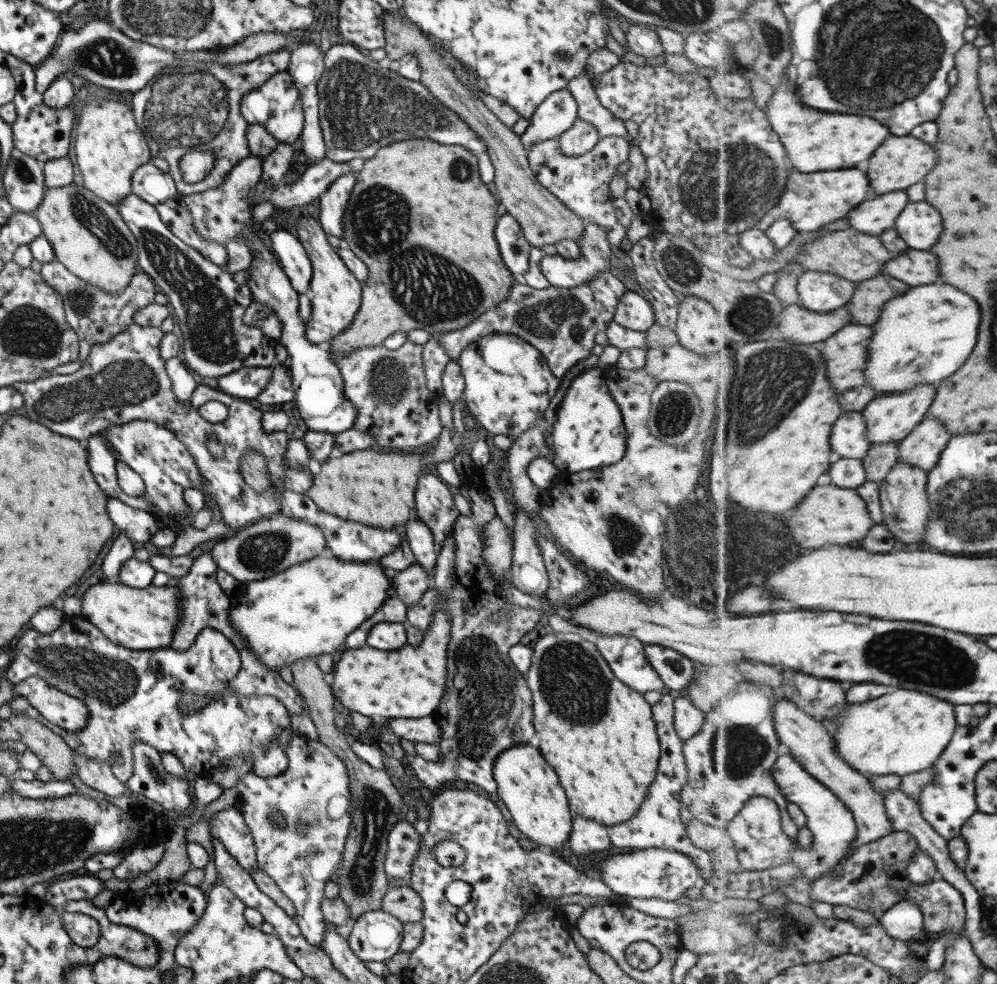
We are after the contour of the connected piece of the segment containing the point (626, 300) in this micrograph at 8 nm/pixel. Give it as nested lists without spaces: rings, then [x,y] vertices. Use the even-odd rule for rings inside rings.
[[[628,288],[619,298],[614,309],[613,319],[623,328],[645,332],[654,324],[651,306],[633,288]]]

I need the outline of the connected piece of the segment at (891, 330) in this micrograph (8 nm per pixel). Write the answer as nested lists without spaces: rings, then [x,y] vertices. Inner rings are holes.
[[[927,284],[911,288],[907,294],[889,300],[883,306],[883,314],[875,324],[875,334],[869,344],[869,362],[865,368],[866,382],[879,396],[889,392],[905,392],[920,385],[935,385],[955,374],[971,356],[979,340],[981,310],[973,296],[961,292],[949,284]]]

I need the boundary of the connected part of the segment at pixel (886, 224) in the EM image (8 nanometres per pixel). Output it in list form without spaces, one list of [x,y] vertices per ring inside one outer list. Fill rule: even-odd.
[[[893,192],[879,196],[875,200],[867,200],[855,210],[849,212],[849,222],[855,230],[861,230],[865,234],[881,236],[885,230],[893,228],[899,214],[909,204],[909,196],[905,192]]]

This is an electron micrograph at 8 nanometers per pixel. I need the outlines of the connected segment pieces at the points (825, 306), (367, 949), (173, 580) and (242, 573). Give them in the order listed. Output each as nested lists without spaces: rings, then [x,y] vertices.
[[[805,272],[798,280],[799,304],[817,313],[833,313],[853,299],[855,283],[830,273]]]
[[[379,908],[359,915],[346,940],[359,960],[383,963],[398,952],[402,938],[403,923]]]
[[[171,576],[163,586],[149,584],[145,588],[119,582],[93,584],[81,596],[79,617],[91,622],[117,646],[129,650],[153,650],[168,648],[179,621],[179,611],[179,577]]]
[[[278,513],[271,519],[255,522],[231,536],[225,536],[213,545],[210,555],[217,569],[229,573],[242,584],[272,577],[289,566],[322,556],[325,552],[325,538],[317,526],[304,521],[293,521]]]

